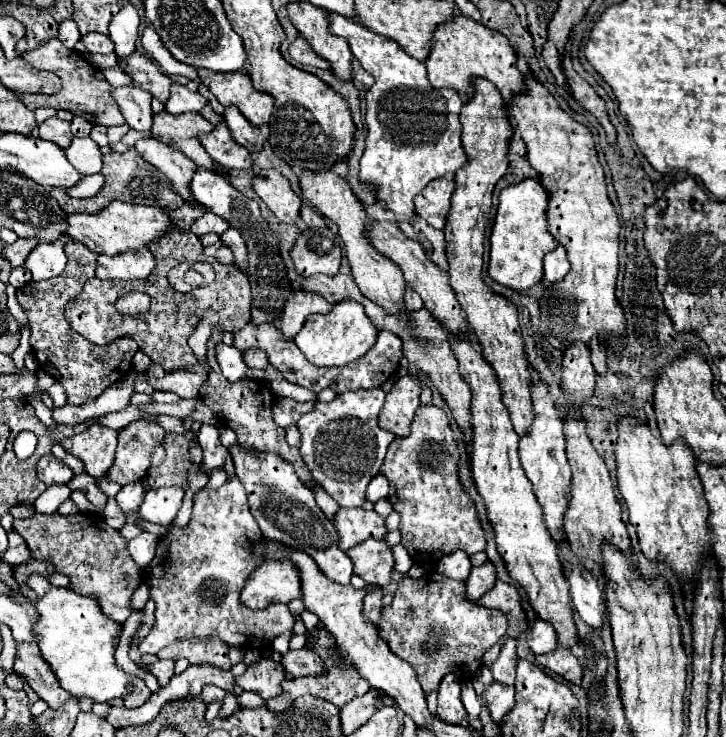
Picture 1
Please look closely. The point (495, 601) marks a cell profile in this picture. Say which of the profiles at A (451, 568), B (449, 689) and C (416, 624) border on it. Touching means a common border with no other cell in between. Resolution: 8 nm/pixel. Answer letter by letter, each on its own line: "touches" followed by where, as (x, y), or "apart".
A: apart
B: apart
C: touches (497, 609)

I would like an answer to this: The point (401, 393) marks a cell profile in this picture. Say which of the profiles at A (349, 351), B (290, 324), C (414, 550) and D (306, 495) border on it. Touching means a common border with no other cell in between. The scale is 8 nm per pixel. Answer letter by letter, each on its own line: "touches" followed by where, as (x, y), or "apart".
A: apart
B: apart
C: touches (410, 425)
D: apart

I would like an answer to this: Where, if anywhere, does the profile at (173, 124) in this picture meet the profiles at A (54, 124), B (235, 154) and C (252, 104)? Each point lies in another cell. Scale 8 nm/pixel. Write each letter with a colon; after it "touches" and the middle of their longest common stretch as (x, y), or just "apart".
A: apart
B: touches (204, 147)
C: apart

